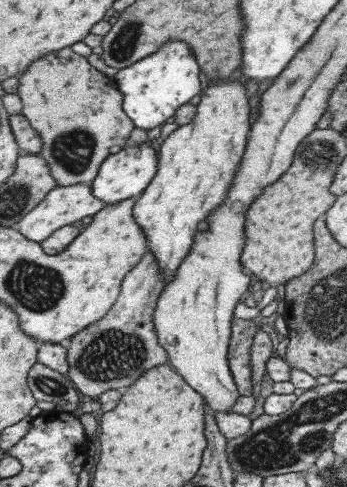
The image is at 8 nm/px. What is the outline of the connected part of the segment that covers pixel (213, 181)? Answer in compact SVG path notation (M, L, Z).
M233 77L221 78L221 81L209 81L203 89L201 101L196 105L193 121L179 126L164 139L159 149L158 170L143 193L137 197L133 208L135 221L143 228L149 251L153 252L166 281L172 280L176 269L189 253L193 245L193 236L199 232L199 225L208 221L208 215L216 210L228 194L228 187L236 176L237 166L249 137L250 106L245 83Z

